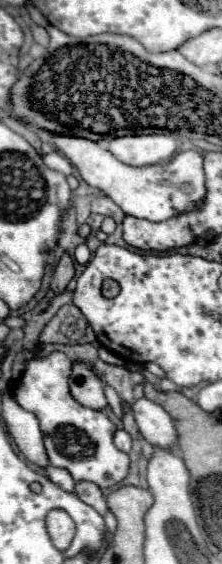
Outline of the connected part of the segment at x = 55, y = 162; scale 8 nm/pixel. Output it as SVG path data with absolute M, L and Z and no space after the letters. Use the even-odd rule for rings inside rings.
M60 153L42 155L42 161L44 161L50 169L54 169L54 171L62 171L62 173L66 173L66 175L68 175L68 171L70 171L70 163L68 163Z

